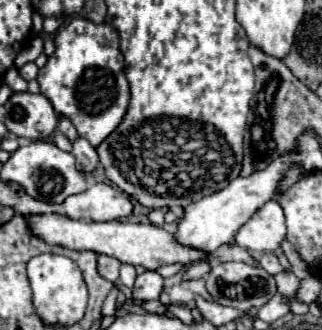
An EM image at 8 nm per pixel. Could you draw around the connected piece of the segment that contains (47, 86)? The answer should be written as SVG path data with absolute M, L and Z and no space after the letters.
M76 16L56 32L54 42L56 52L38 72L40 92L52 102L58 114L72 120L78 136L98 146L122 122L130 100L118 34L108 24L94 24Z

